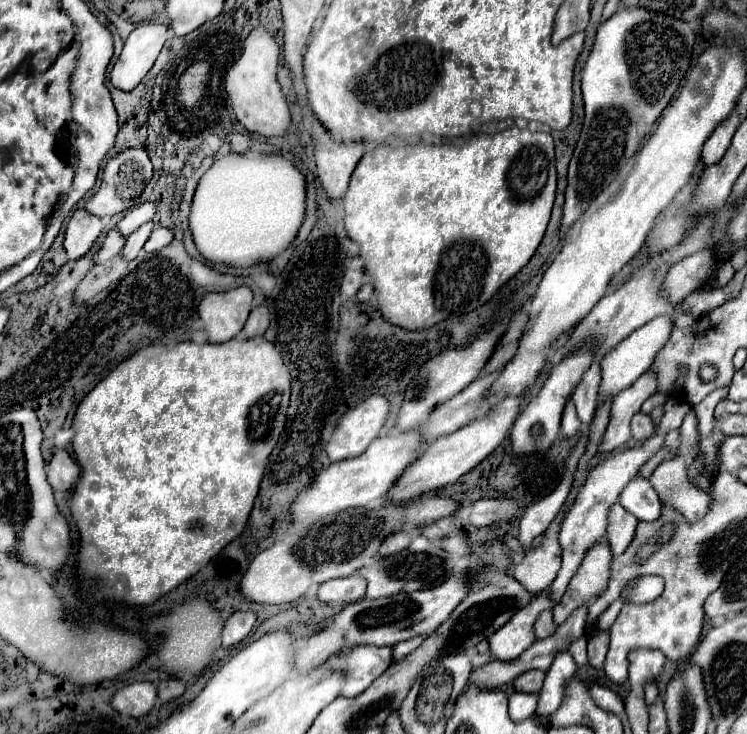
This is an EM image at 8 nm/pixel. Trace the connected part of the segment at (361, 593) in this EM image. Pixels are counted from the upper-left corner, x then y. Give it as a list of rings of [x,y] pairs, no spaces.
[[[351,575],[347,579],[333,579],[319,587],[317,599],[323,603],[355,603],[365,597],[365,585],[363,579],[357,575]]]

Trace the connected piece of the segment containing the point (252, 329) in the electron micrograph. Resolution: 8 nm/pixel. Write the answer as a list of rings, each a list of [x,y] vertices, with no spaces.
[[[265,305],[253,307],[251,315],[243,327],[243,335],[245,337],[255,337],[255,335],[263,335],[265,329],[269,327],[269,311]]]

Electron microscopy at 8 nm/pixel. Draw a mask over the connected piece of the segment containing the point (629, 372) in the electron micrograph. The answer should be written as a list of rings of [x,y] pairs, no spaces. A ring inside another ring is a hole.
[[[661,315],[653,321],[649,321],[647,325],[643,325],[641,329],[633,331],[627,339],[623,339],[623,343],[619,343],[615,349],[611,349],[607,353],[607,357],[601,363],[603,381],[601,381],[601,389],[599,389],[599,403],[605,397],[613,399],[617,395],[617,391],[627,389],[631,383],[635,383],[635,379],[639,379],[649,369],[649,365],[653,363],[653,357],[657,355],[657,351],[667,343],[669,333],[671,333],[671,325],[673,325],[673,321],[665,315]]]

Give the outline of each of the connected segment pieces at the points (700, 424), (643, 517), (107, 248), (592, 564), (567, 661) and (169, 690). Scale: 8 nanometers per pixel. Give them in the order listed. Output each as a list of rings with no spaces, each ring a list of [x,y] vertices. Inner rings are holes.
[[[715,389],[699,405],[693,405],[693,411],[697,417],[697,437],[699,439],[705,439],[713,431],[713,409],[719,401],[725,399],[725,395],[727,395],[727,389]]]
[[[635,477],[619,497],[619,503],[639,521],[657,521],[661,517],[661,503],[649,479]]]
[[[111,229],[103,241],[103,245],[99,247],[97,255],[95,255],[95,263],[105,263],[109,259],[113,259],[115,255],[121,253],[121,247],[123,247],[125,239],[119,235],[117,229]]]
[[[597,541],[589,547],[579,571],[571,579],[559,607],[553,607],[555,623],[563,623],[575,609],[591,605],[609,585],[611,579],[611,547],[607,541]]]
[[[569,651],[559,653],[551,669],[547,671],[543,691],[539,693],[539,705],[537,705],[539,715],[551,715],[563,703],[565,689],[575,675],[577,675],[577,665],[571,659],[571,653]]]
[[[171,677],[171,679],[167,679],[167,681],[161,681],[161,683],[157,685],[157,691],[159,691],[159,699],[167,703],[167,701],[183,695],[185,683],[183,683],[181,679],[177,679],[177,677]]]

